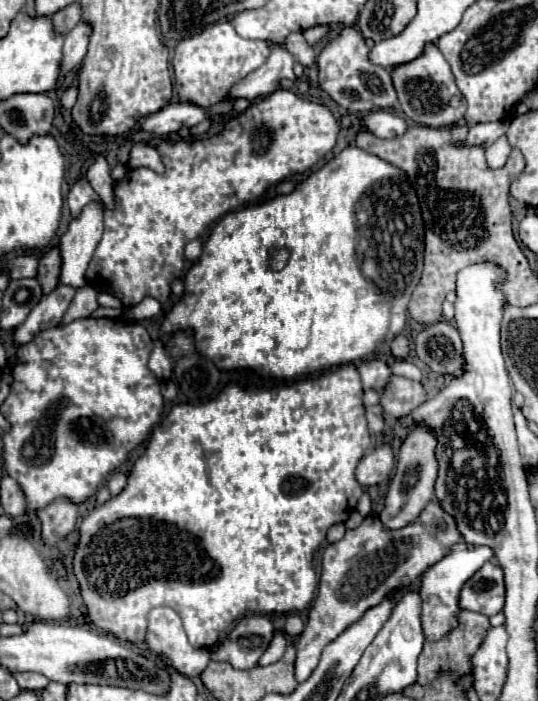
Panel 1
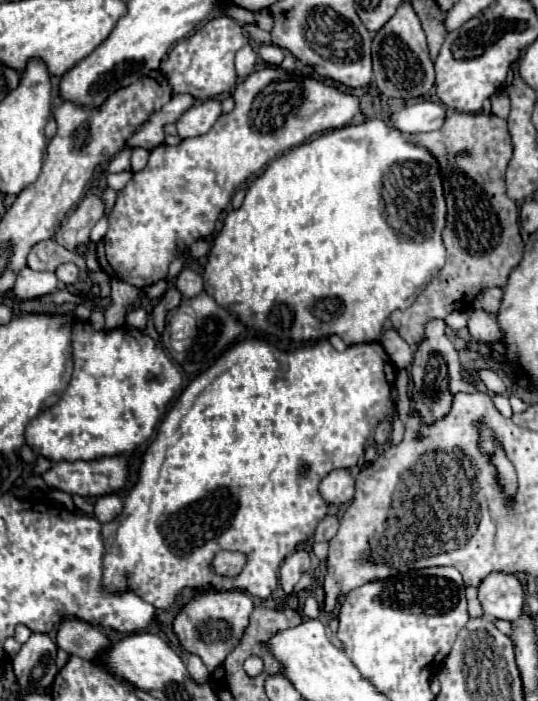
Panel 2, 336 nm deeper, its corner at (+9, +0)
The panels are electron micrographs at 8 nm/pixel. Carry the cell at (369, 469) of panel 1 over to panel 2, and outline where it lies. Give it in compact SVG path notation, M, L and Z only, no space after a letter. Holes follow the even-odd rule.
M336 469L320 481L318 491L328 505L346 505L354 495L354 479L346 469Z

